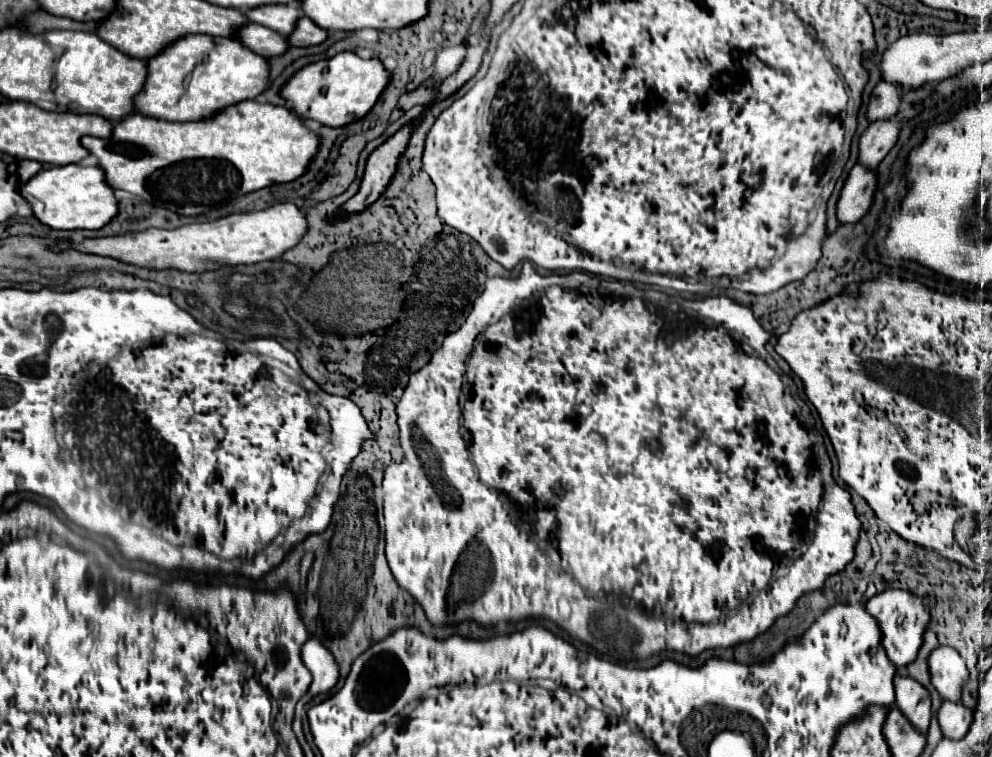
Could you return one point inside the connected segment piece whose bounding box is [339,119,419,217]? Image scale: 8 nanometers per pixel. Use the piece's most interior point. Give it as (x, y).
(382, 163)

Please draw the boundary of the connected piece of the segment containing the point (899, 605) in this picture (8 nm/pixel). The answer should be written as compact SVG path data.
M901 589L883 591L865 603L867 613L871 613L871 617L875 617L875 621L879 621L879 629L883 629L883 649L897 671L899 671L899 667L907 667L917 657L917 651L923 643L923 633L929 623L929 609L927 609L929 603L931 603L929 597L921 599L921 597L917 597L909 591L901 591Z

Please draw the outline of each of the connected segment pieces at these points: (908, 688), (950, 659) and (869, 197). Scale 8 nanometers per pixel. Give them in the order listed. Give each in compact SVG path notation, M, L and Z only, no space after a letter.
M897 675L895 693L897 693L895 705L899 707L899 711L911 721L911 725L919 733L927 733L929 719L931 719L931 699L927 689L911 677Z
M937 647L935 651L931 651L927 665L931 675L931 685L937 689L939 697L943 701L959 703L963 683L969 677L963 657L951 647Z
M855 165L841 189L841 197L837 201L837 221L839 223L857 223L869 209L875 193L875 173L867 171L861 165Z

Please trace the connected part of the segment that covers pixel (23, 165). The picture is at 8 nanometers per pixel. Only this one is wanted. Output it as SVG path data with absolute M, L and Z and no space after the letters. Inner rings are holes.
M19 161L19 177L23 183L27 183L31 177L35 177L41 171L39 161Z

